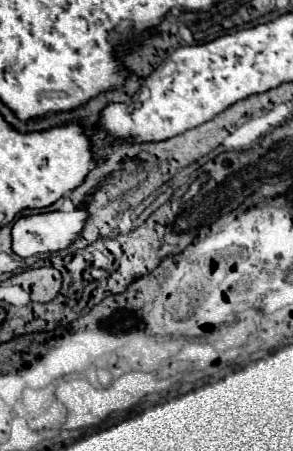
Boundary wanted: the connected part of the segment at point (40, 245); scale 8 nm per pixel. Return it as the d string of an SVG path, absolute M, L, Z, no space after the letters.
M76 208L72 212L44 212L44 214L36 214L28 218L18 218L12 228L12 250L22 258L64 250L82 232L86 216L88 216L86 208Z

